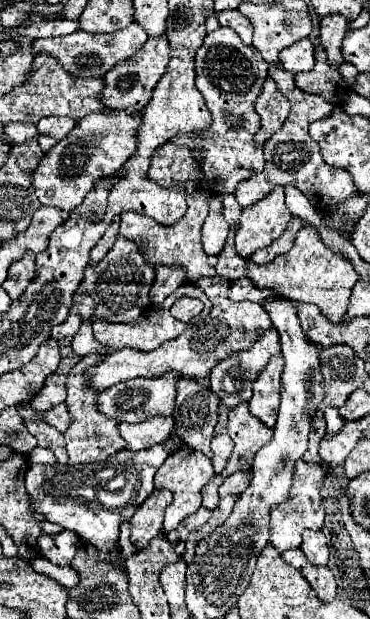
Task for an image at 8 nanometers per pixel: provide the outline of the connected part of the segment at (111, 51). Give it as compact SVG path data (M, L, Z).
M130 23L130 27L110 33L110 35L94 35L88 31L76 31L64 37L36 39L32 43L32 53L38 55L46 51L48 55L56 57L66 67L66 71L70 71L74 77L104 77L106 71L110 71L116 63L130 59L146 43L146 39L148 39L146 31L138 27L138 23Z

